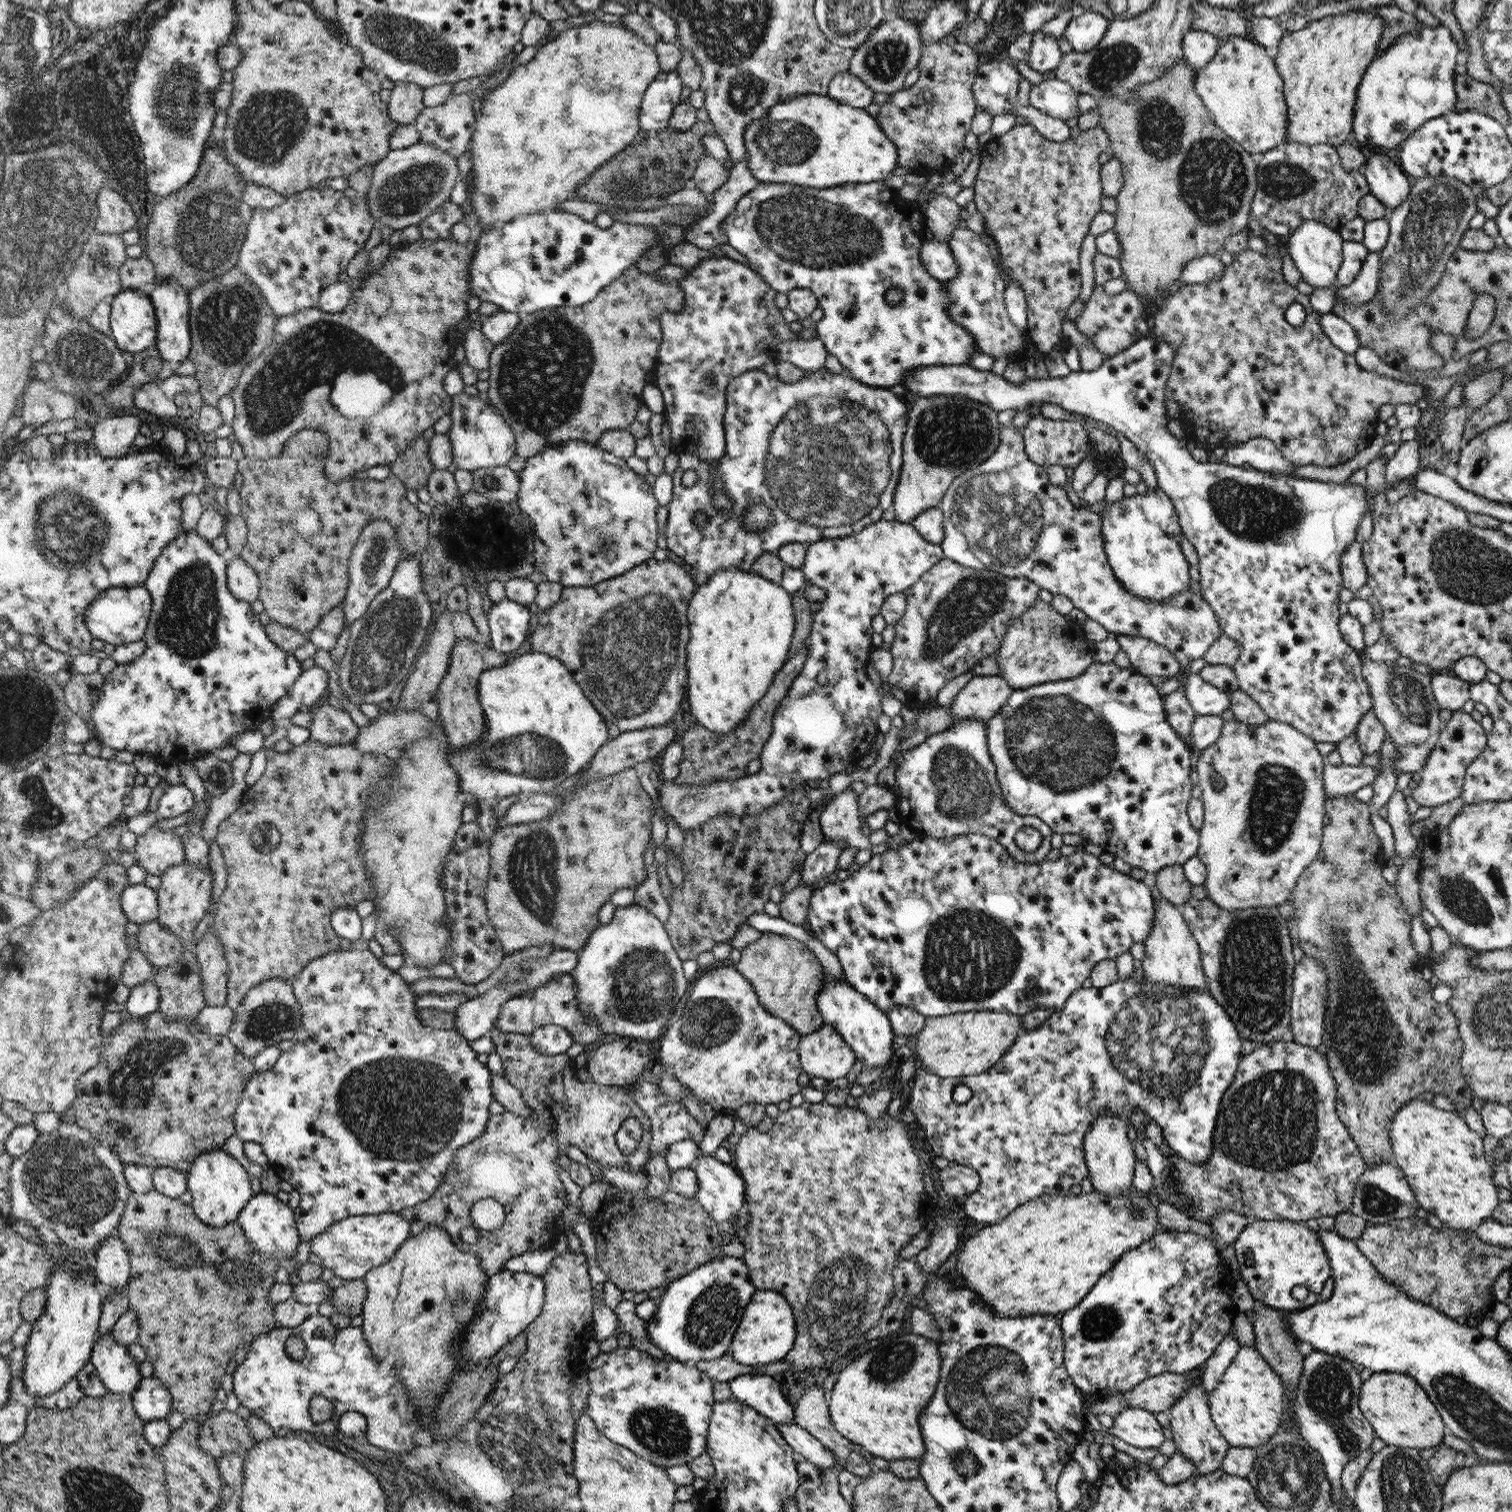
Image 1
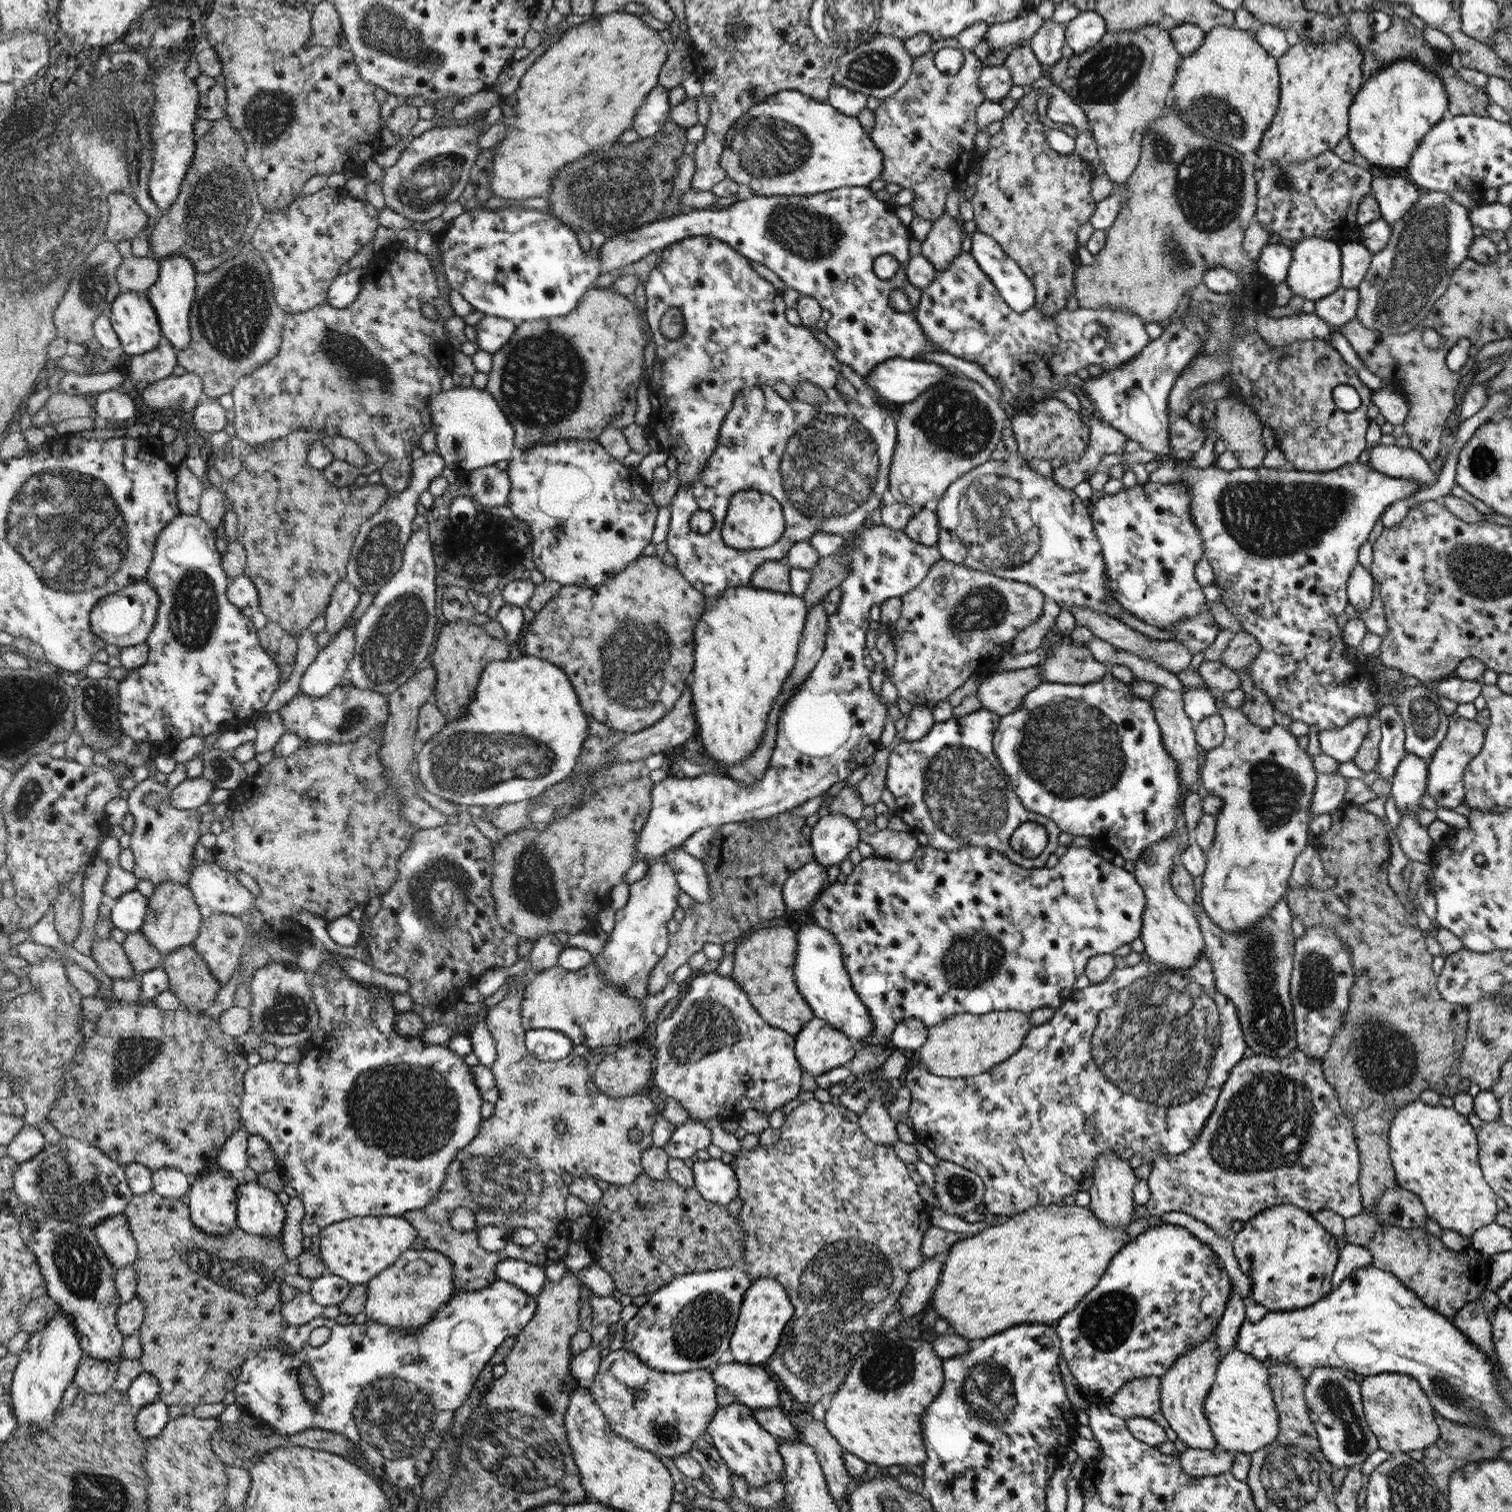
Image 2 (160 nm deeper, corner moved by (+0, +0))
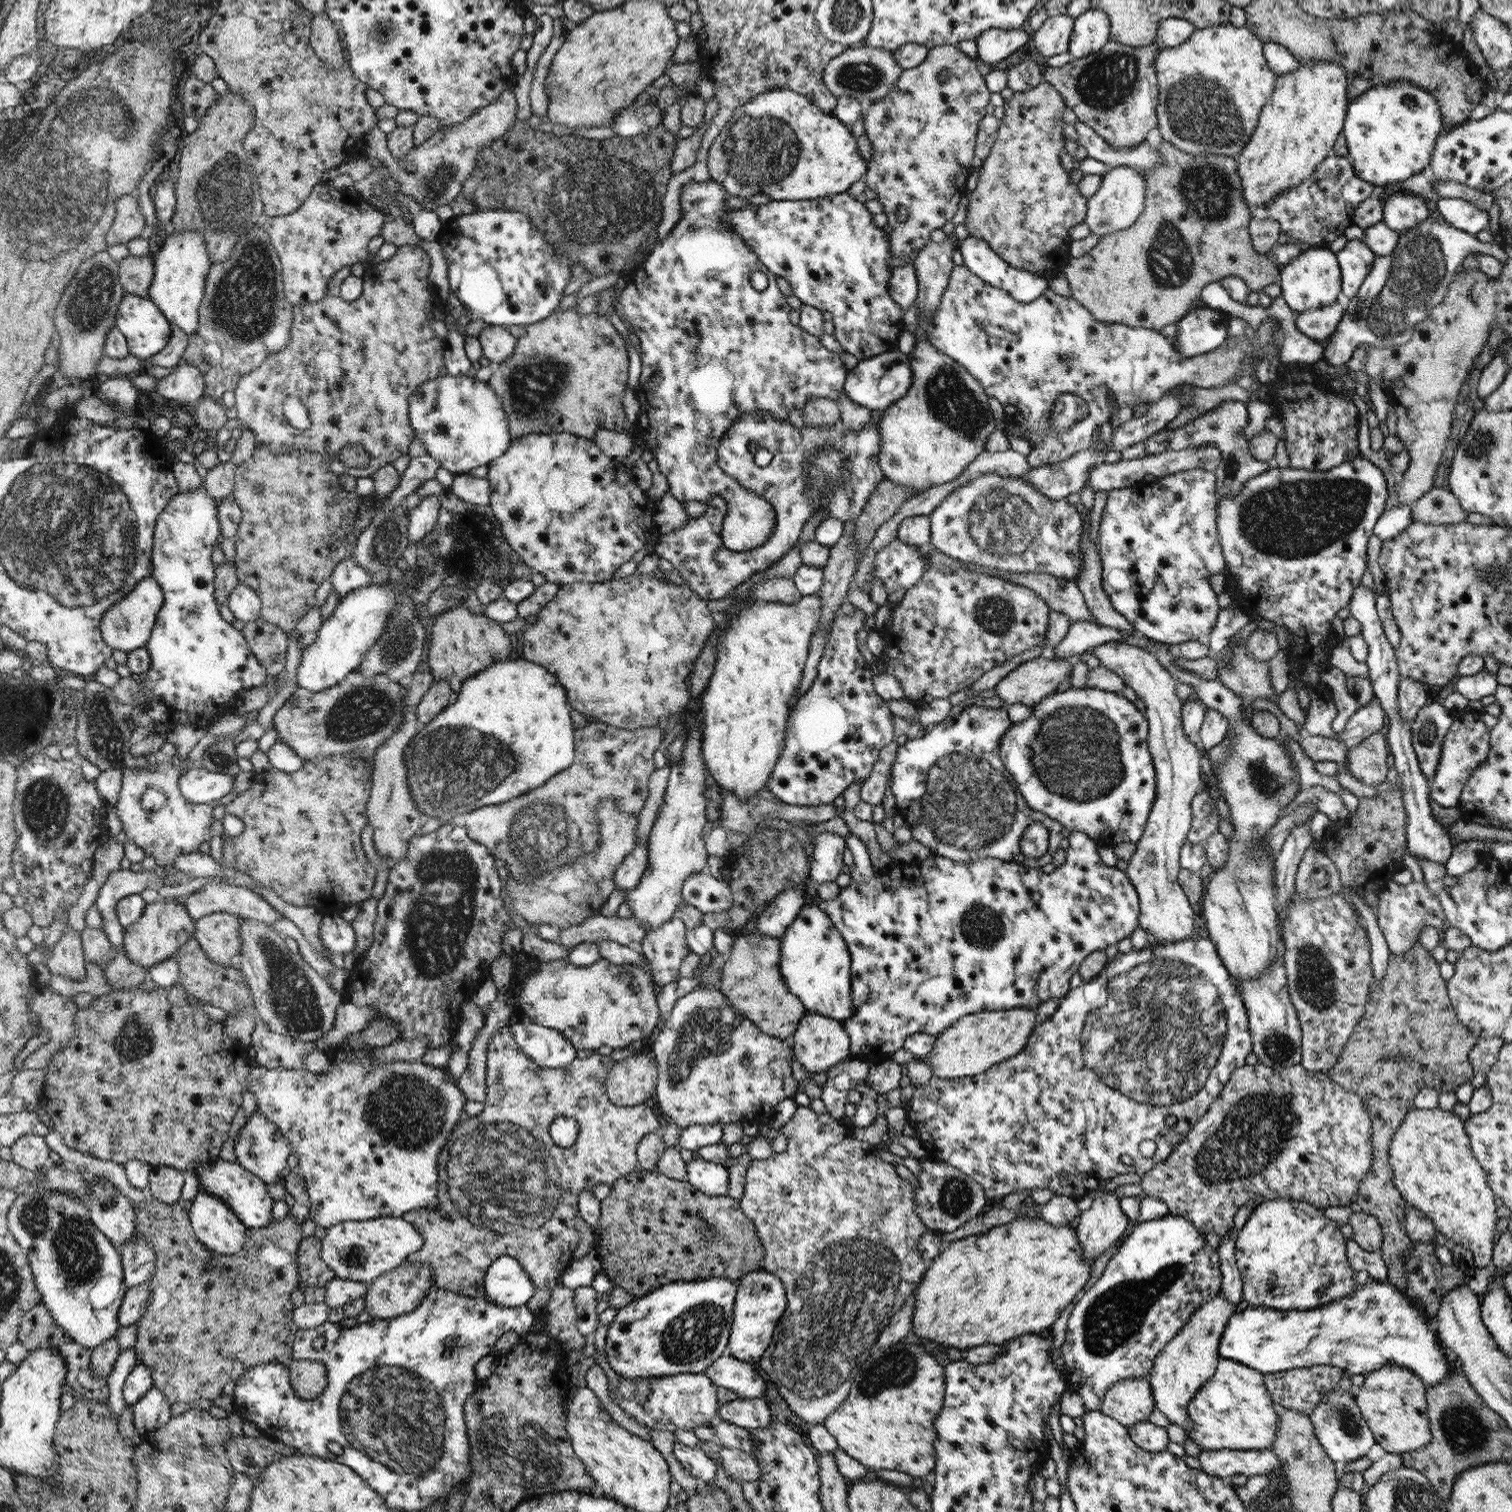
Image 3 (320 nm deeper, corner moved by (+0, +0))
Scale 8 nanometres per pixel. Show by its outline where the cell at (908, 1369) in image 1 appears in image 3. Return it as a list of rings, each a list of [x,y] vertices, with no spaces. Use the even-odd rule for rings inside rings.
[[[895,1344],[888,1350],[869,1350],[866,1362],[860,1366],[852,1380],[852,1400],[846,1400],[843,1406],[823,1423],[824,1428],[837,1440],[838,1446],[847,1456],[868,1466],[870,1470],[900,1470],[913,1477],[917,1482],[927,1474],[934,1472],[936,1452],[934,1440],[937,1430],[934,1420],[940,1414],[944,1404],[944,1368],[926,1354],[924,1348],[916,1344]],[[902,1360],[906,1370],[910,1368],[912,1376],[906,1376],[902,1384]]]

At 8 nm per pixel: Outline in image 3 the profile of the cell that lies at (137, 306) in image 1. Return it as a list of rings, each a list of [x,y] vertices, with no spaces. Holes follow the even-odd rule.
[[[136,294],[126,295],[119,309],[119,329],[127,336],[131,345],[131,354],[140,359],[152,359],[163,352],[173,337],[174,326],[164,314],[159,304],[150,296],[143,297]]]

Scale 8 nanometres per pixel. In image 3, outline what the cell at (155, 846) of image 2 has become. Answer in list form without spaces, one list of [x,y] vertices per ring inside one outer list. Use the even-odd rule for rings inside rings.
[[[162,757],[155,772],[149,769],[136,770],[127,768],[124,771],[124,792],[117,804],[118,814],[124,822],[127,836],[132,838],[146,854],[154,855],[159,860],[160,867],[173,867],[180,854],[188,854],[198,850],[203,842],[210,842],[212,838],[212,823],[215,820],[213,804],[194,804],[186,800],[180,792],[180,767],[168,757]],[[148,788],[158,788],[166,792],[168,804],[158,810],[150,812],[144,810],[144,794]]]

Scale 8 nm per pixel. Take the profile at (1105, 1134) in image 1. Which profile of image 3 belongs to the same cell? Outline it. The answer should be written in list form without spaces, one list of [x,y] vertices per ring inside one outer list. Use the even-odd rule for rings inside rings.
[[[1114,1191],[1106,1195],[1092,1194],[1090,1209],[1079,1215],[1075,1230],[1084,1257],[1088,1261],[1100,1258],[1118,1238],[1127,1235],[1127,1228],[1133,1225],[1120,1210],[1120,1201]]]

